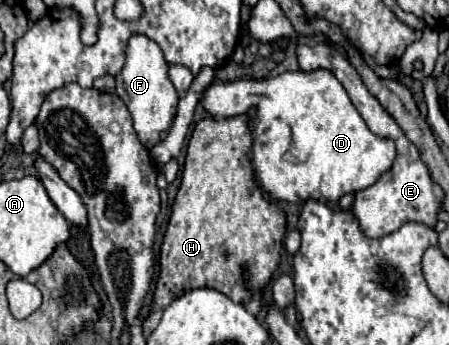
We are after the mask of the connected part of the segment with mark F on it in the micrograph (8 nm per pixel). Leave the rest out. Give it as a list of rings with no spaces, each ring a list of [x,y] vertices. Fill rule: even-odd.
[[[132,36],[128,40],[126,64],[124,64],[122,72],[116,76],[116,92],[126,102],[128,110],[132,114],[134,130],[136,130],[140,142],[148,150],[152,150],[170,130],[170,124],[176,116],[176,106],[178,106],[178,94],[174,90],[172,82],[168,80],[168,64],[156,42],[148,40],[146,36]]]

